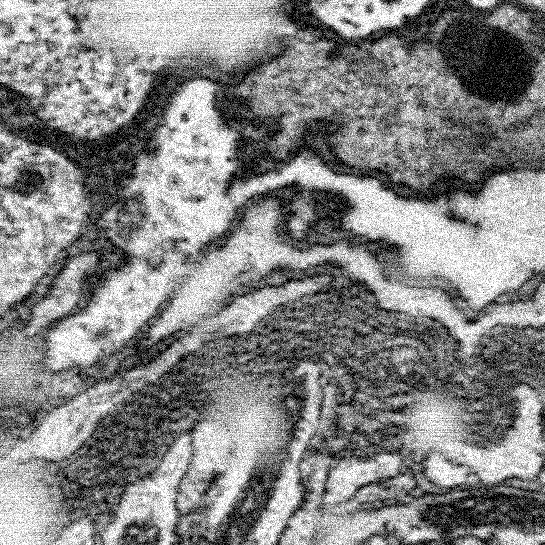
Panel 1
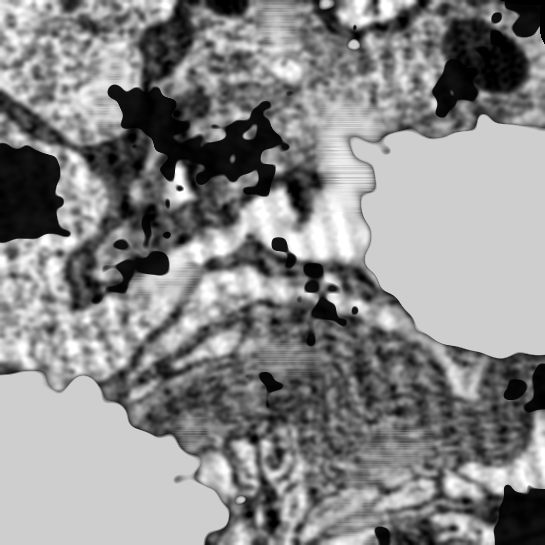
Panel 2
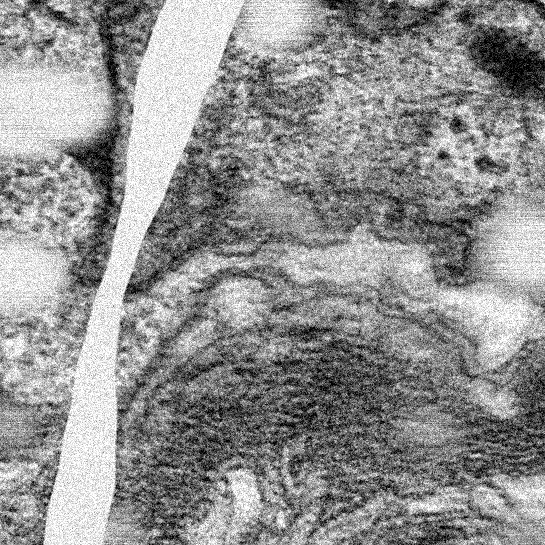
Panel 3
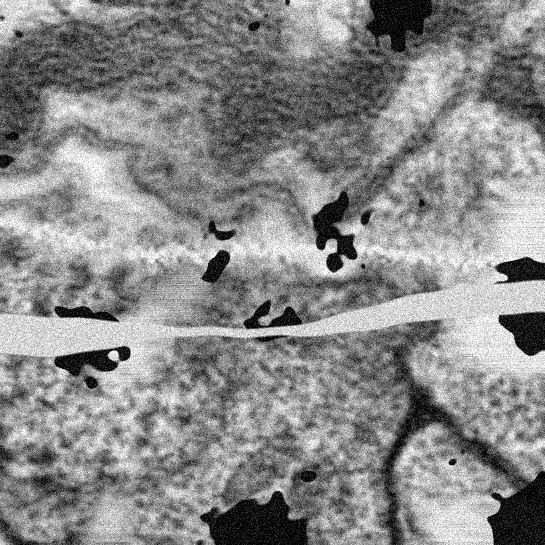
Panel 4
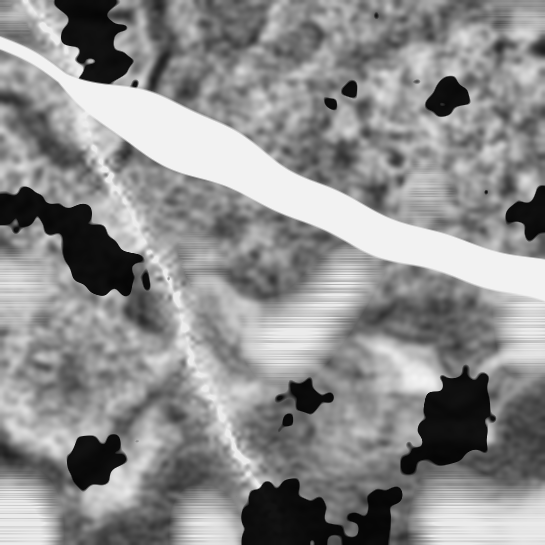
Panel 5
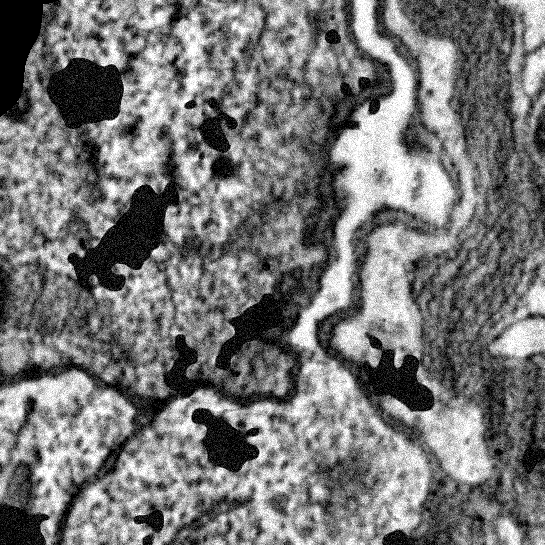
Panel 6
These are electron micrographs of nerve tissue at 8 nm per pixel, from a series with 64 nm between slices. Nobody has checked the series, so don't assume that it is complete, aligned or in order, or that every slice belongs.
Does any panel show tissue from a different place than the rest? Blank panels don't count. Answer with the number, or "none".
none

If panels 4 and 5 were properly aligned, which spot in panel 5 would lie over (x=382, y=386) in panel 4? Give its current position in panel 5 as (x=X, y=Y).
(x=148, y=194)

